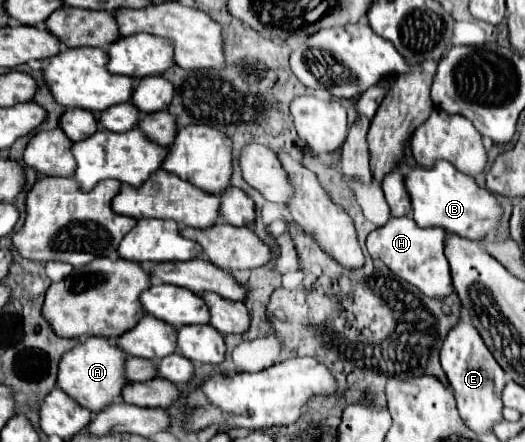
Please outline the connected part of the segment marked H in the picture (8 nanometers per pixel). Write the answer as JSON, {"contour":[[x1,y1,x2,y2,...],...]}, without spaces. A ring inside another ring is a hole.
{"contour":[[392,217,384,227,368,235,366,247,372,259,382,261,392,273,418,287,424,295,428,295,430,299,444,299,454,291,450,279,450,265,444,255,444,241,446,233,438,227,422,229,410,217]]}

